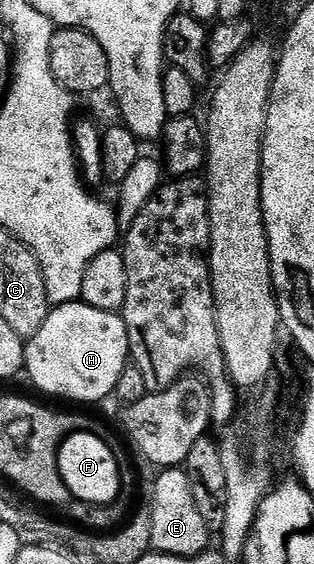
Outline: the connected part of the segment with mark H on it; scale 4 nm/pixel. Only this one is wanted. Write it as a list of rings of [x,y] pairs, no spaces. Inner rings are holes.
[[[82,300],[79,302],[71,302],[65,306],[58,306],[49,309],[46,316],[46,324],[42,324],[42,328],[38,328],[38,332],[34,337],[27,339],[24,348],[24,365],[26,367],[26,375],[44,394],[53,394],[56,398],[69,398],[72,402],[100,402],[107,394],[111,395],[115,391],[118,384],[118,376],[122,376],[122,372],[130,364],[130,355],[128,352],[128,333],[126,332],[126,324],[123,317],[119,313],[110,310],[99,310],[93,306],[87,306]]]

